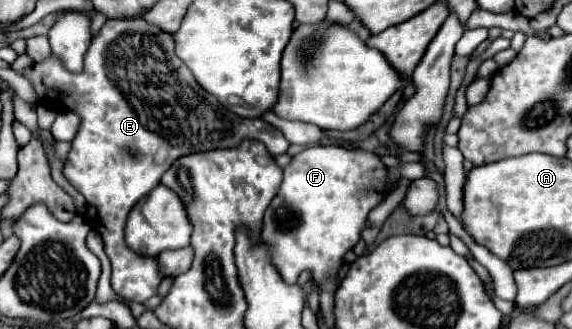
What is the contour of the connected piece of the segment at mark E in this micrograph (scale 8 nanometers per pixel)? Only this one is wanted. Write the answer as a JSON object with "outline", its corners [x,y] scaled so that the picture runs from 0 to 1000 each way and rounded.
{"outline":[[[250,52],[187,58],[173,100],[163,112],[149,161],[145,216],[138,228],[110,216],[110,191],[103,191],[96,167],[86,167],[82,179],[40,210],[40,234],[58,258],[65,295],[89,301],[89,277],[96,277],[107,301],[107,325],[117,325],[103,337],[131,337],[142,356],[138,398],[124,429],[124,459],[117,471],[110,532],[152,605],[152,672],[180,720],[184,769],[198,812],[198,884],[240,921],[250,921],[253,909],[271,897],[274,866],[281,860],[278,805],[274,787],[243,781],[240,769],[222,757],[215,696],[229,629],[278,562],[281,532],[299,508],[299,495],[341,459],[404,453],[414,447],[425,422],[456,429],[474,471],[491,471],[509,441],[484,386],[463,374],[460,362],[425,362],[397,337],[386,313],[379,313],[376,295],[369,295],[369,283],[355,277],[351,307],[351,264],[341,252],[341,234],[334,228],[327,198],[306,167],[302,106],[292,106],[292,94],[278,94],[278,82],[257,70]]]}

